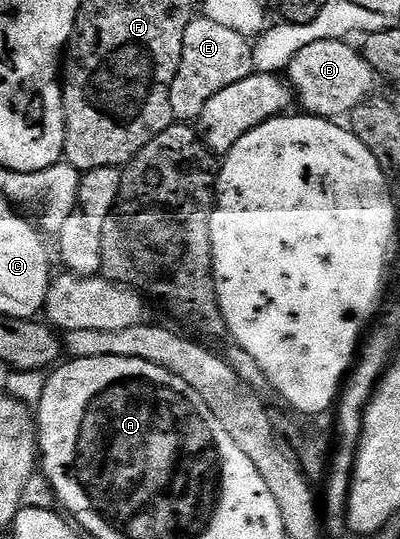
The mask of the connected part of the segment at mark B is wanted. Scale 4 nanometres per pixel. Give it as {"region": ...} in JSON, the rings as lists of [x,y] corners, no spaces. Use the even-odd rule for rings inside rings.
{"region":[[[323,39],[311,43],[291,59],[287,81],[296,104],[298,101],[308,116],[341,119],[344,113],[345,116],[352,114],[358,105],[374,96],[379,74],[369,66],[365,56],[358,50],[356,53],[349,44],[348,40]]]}

